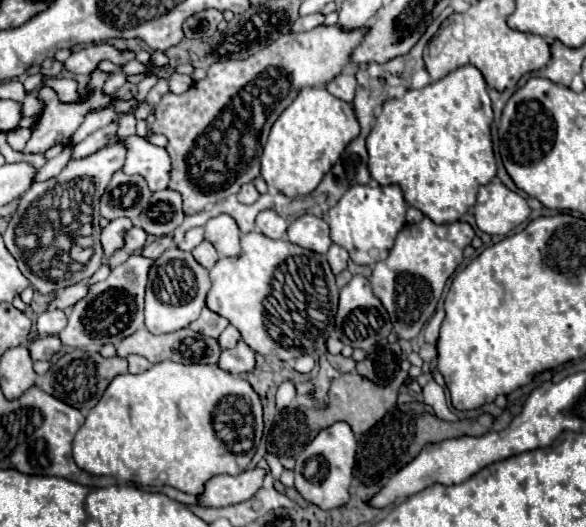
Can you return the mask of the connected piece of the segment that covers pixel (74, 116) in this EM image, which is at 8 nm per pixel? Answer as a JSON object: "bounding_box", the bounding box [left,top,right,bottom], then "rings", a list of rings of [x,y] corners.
{"bounding_box":[24,70,110,154],"rings":[[[94,70],[92,72],[92,80],[90,80],[90,90],[92,90],[92,98],[90,100],[86,100],[86,102],[78,102],[78,104],[62,104],[60,100],[58,100],[58,96],[56,96],[56,92],[54,90],[50,90],[50,88],[42,88],[40,90],[40,98],[46,102],[46,108],[42,110],[42,114],[40,114],[40,120],[36,122],[36,126],[32,128],[32,138],[28,140],[28,144],[24,146],[24,154],[44,154],[48,148],[52,148],[54,144],[60,144],[60,142],[64,142],[66,138],[70,138],[74,132],[76,132],[76,128],[82,124],[82,120],[84,120],[84,116],[86,116],[86,112],[90,110],[90,108],[104,108],[104,106],[108,106],[108,102],[110,102],[110,96],[104,96],[102,92],[100,92],[100,88],[102,88],[102,84],[104,84],[104,80],[108,78],[108,74],[104,74],[104,72],[100,72],[100,70]]]}

